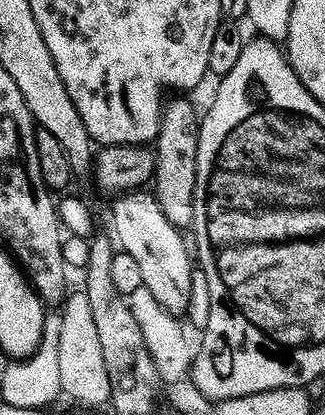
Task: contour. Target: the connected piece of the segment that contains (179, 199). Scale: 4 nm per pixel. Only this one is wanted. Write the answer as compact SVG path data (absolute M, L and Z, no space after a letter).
M185 95L170 96L163 105L161 114L160 130L157 133L157 139L154 148L154 157L157 160L156 171L153 180L153 193L160 203L161 209L168 217L168 221L178 227L190 226L194 222L196 204L195 195L197 188L197 135L199 125L199 113L197 115L194 105L185 97Z

